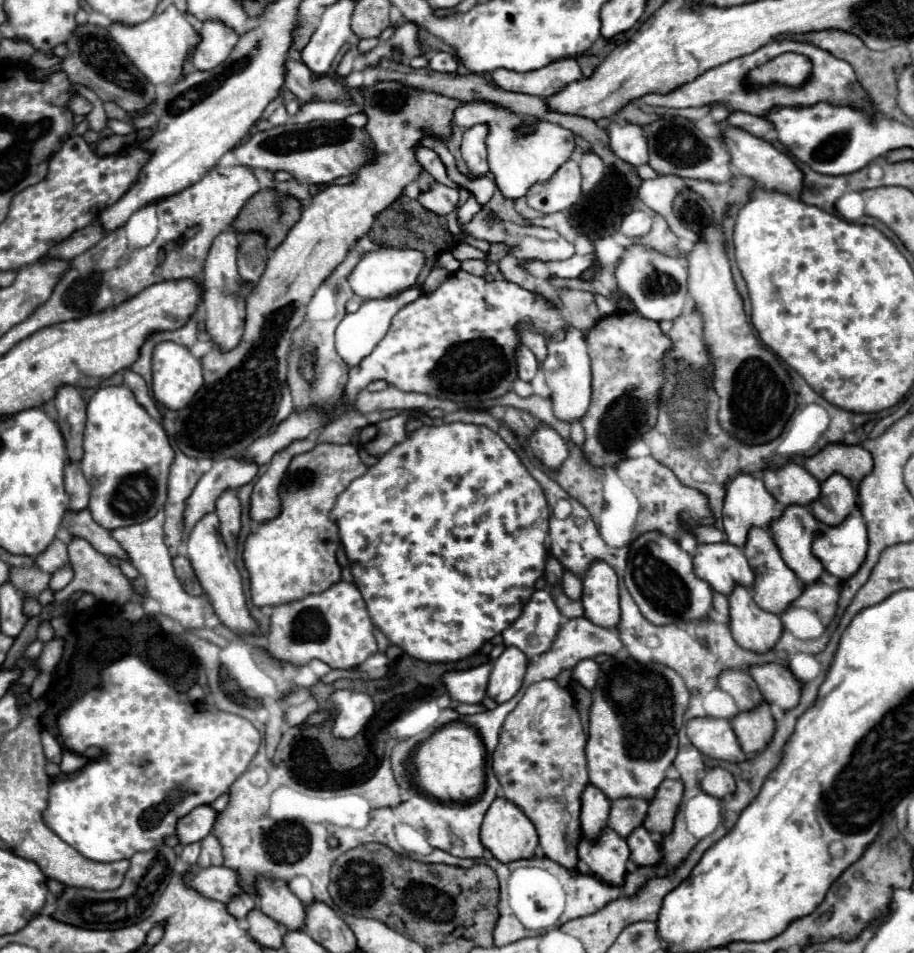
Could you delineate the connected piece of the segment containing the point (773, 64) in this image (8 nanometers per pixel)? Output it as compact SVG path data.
M784 53L782 57L776 57L774 61L768 61L766 65L750 71L746 83L754 87L770 85L770 83L798 87L808 81L810 69L812 69L810 59L806 59L804 55Z

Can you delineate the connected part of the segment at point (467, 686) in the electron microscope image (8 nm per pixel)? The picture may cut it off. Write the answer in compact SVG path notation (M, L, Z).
M484 663L466 671L446 671L440 677L440 681L446 687L450 699L456 699L462 703L480 703L486 695L490 669L492 665Z

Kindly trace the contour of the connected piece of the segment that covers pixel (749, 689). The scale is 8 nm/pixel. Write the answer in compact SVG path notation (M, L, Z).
M740 669L722 671L718 675L718 689L730 693L740 711L754 709L762 701L762 695L754 679L746 671L740 671Z

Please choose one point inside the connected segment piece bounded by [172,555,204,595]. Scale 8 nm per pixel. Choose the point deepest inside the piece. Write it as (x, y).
(184, 572)

